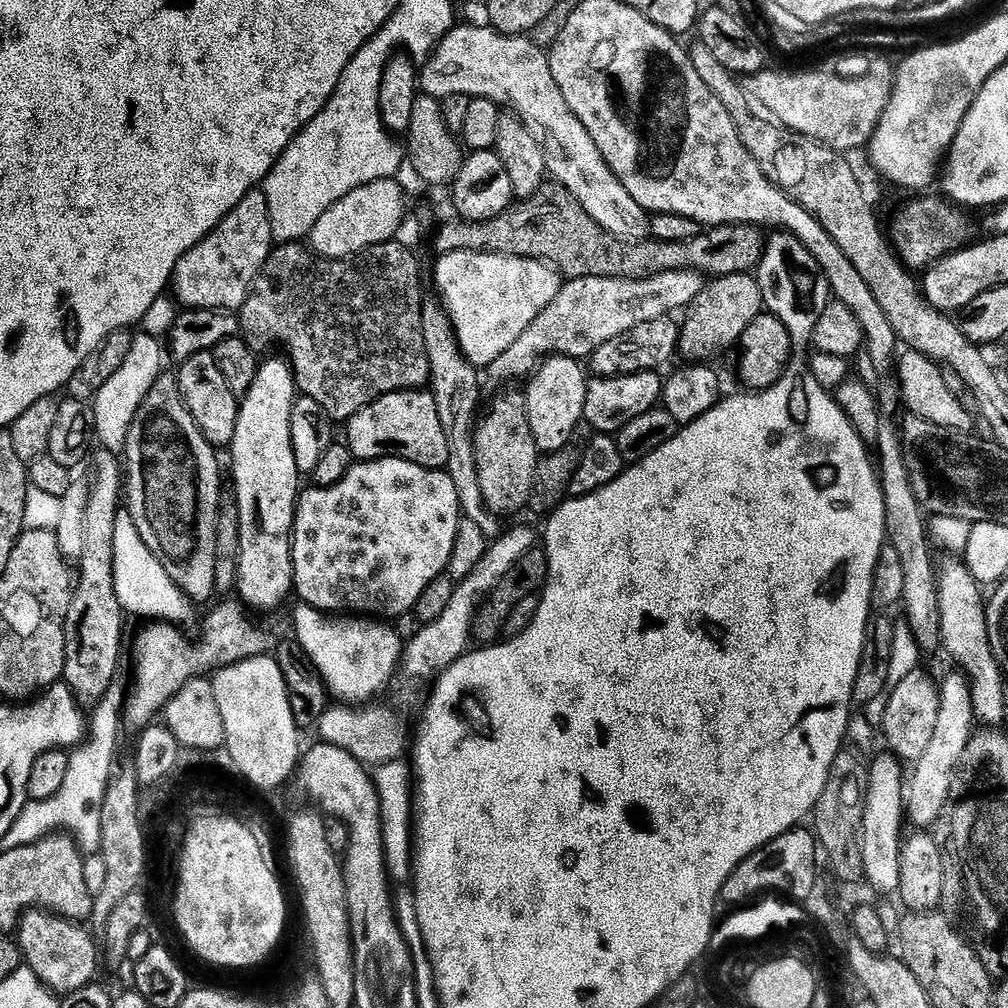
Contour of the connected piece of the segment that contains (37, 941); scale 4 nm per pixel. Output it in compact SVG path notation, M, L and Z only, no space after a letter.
M41 907L29 908L20 917L18 943L23 963L31 968L34 974L38 974L38 978L52 993L77 992L97 979L98 940L83 923L68 920L55 912L45 912Z

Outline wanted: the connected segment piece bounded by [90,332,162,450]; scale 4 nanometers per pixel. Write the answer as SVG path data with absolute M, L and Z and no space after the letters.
M140 332L131 337L132 345L126 354L126 358L112 374L106 378L106 382L97 390L96 395L90 401L92 407L92 428L100 439L104 450L116 450L112 448L124 448L127 445L127 430L131 419L136 415L142 396L151 388L156 378L161 377L160 352L154 344L150 333Z

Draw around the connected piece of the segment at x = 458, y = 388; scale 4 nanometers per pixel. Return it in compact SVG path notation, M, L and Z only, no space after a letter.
M451 327L432 329L428 338L426 336L424 347L430 365L430 391L438 408L438 418L442 421L444 433L447 434L446 471L458 493L460 511L479 526L488 540L496 539L504 526L500 524L501 517L489 511L482 498L481 483L477 478L474 436L471 432L476 420L474 414L480 400L479 369L465 359Z

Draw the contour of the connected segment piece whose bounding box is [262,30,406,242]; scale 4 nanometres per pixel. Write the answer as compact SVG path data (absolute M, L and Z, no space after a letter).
M384 30L379 31L367 43L361 45L355 55L349 57L347 66L335 81L332 93L323 105L324 110L322 108L317 111L293 136L288 147L276 160L275 166L264 177L262 195L267 204L268 225L271 228L273 241L299 241L311 229L314 221L334 202L358 190L358 186L366 186L375 180L395 177L400 163L405 163L405 149L401 145L399 148L384 130L386 124L382 119L380 108L381 84L388 70L388 56L392 51Z

